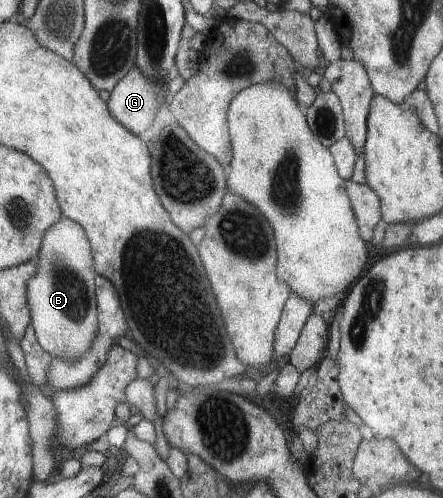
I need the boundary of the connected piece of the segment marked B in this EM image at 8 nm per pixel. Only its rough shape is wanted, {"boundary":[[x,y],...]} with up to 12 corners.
{"boundary":[[44,230],[26,282],[44,352],[76,362],[98,328],[88,237]]}

